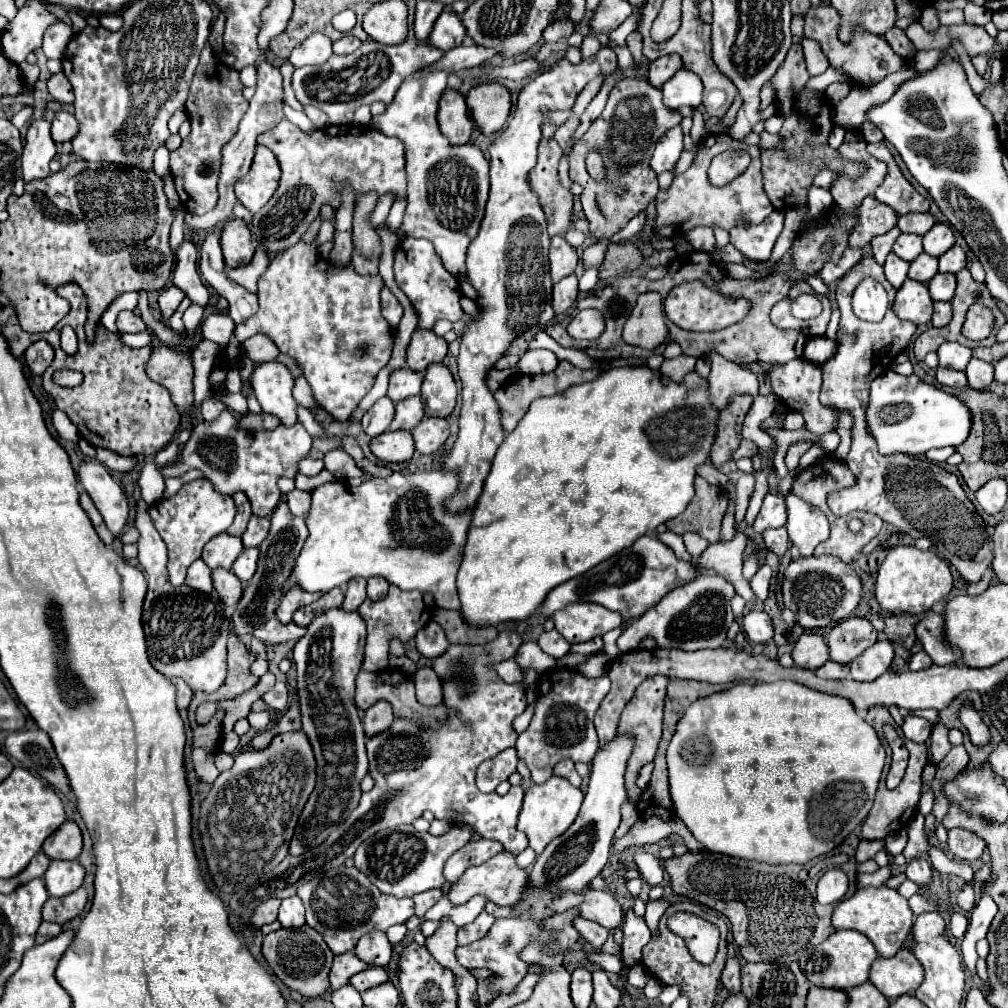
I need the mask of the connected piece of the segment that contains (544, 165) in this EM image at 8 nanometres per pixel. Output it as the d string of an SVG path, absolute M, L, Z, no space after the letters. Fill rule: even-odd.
M543 138L539 144L539 160L529 172L529 182L539 194L539 204L547 216L547 228L551 236L563 234L569 228L573 212L573 194L561 186L557 174L561 154L563 152L555 140Z

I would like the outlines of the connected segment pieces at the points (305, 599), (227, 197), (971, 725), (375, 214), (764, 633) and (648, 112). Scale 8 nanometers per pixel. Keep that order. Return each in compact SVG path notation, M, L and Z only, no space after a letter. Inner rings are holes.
M293 586L285 596L283 596L283 600L281 600L281 604L279 604L279 608L277 608L277 618L285 624L289 624L291 622L291 616L293 616L293 612L297 610L297 608L301 608L301 606L305 606L305 604L311 604L311 602L315 602L315 600L319 600L321 598L321 592L315 592L315 594L311 594L311 592L305 592L305 590L301 590L301 588L297 588L297 586Z
M263 60L259 66L257 66L257 92L255 96L251 98L251 104L249 104L249 110L247 114L243 116L241 124L239 124L239 130L237 134L233 136L233 140L229 144L223 146L221 150L221 174L219 174L219 202L217 206L203 214L203 216L193 216L193 214L187 214L185 216L185 224L195 230L213 230L217 226L223 226L225 222L231 220L233 216L233 206L237 202L235 198L235 192L233 192L233 184L243 178L249 168L251 168L251 160L253 160L253 154L255 154L255 146L257 146L257 136L261 132L267 132L269 128L273 128L273 124L281 122L283 118L283 78L281 78L281 72L269 62L269 60Z
M969 704L963 706L959 712L959 718L965 724L973 744L987 744L989 742L989 728L983 724L981 716L973 710L973 706L969 706Z
M386 194L378 199L376 207L372 212L370 219L373 228L376 228L378 225L380 225L386 220L393 202L393 194Z
M753 610L743 616L743 628L745 634L753 642L769 642L773 638L773 622L765 612Z
M647 76L625 78L611 90L605 110L591 124L585 136L575 142L569 154L569 176L573 182L583 186L581 204L591 224L591 232L595 234L595 240L615 234L635 214L645 210L647 204L657 196L657 174L651 170L649 160L657 140L669 128L681 124L681 120L681 112L663 104L661 90L653 88ZM591 150L599 150L603 158L603 166L607 172L607 178L603 182L593 180L585 168L585 158ZM615 188L623 188L625 192L615 194Z

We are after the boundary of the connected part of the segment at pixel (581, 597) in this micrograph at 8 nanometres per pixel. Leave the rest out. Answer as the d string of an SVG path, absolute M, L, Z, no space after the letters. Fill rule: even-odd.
M641 536L633 542L633 546L625 548L617 556L611 556L609 560L597 564L589 572L571 578L559 586L555 586L543 600L539 612L543 616L553 616L557 610L573 604L573 602L595 602L601 604L613 612L619 612L623 620L633 620L645 614L649 608L653 608L667 592L673 588L691 582L701 574L701 568L697 568L693 562L679 560L675 552L665 546L655 536Z

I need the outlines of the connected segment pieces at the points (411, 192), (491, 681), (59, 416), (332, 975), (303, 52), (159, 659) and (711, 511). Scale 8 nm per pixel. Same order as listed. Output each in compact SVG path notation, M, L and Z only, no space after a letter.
M433 72L421 80L403 82L393 98L393 104L381 116L373 116L369 128L395 136L405 144L405 172L407 172L407 210L399 230L399 238L427 238L435 246L447 272L453 276L465 274L467 246L479 232L483 220L487 192L489 192L489 162L475 144L455 148L441 134L435 114L441 92L447 88L445 72Z
M501 632L493 642L489 644L449 644L449 648L431 660L431 668L443 682L443 704L447 710L447 720L443 722L431 722L431 724L419 724L405 718L395 718L389 730L379 732L377 736L367 738L367 756L369 756L369 776L375 780L375 786L371 792L361 796L359 806L349 814L345 824L341 828L335 828L331 836L319 846L311 848L303 856L287 856L269 876L263 876L257 884L251 884L249 888L241 888L241 892L235 892L229 900L229 910L237 914L249 916L261 902L269 898L287 898L297 892L297 888L311 878L319 876L321 872L329 868L341 866L347 858L355 854L361 842L377 834L385 828L395 828L399 824L411 824L415 818L419 818L425 810L431 810L435 818L451 820L453 824L465 822L477 830L487 840L497 840L503 844L505 850L513 854L521 854L527 848L525 834L517 830L517 816L521 810L521 802L525 796L523 788L511 788L505 796L499 794L483 794L475 786L475 770L481 760L497 756L501 750L515 746L517 732L513 730L513 720L527 708L527 694L523 684L507 684L503 682L497 672L493 670L495 658L513 658L517 648L521 646L521 638L515 632Z
M53 410L53 426L57 430L57 434L63 438L63 440L71 440L71 442L79 442L79 430L77 426L67 418L65 412L61 410Z
M345 952L335 956L333 960L333 968L329 972L329 982L331 982L331 990L337 990L341 986L345 986L349 982L349 978L357 972L361 972L363 968L367 968L353 952Z
M311 34L303 44L299 44L293 52L289 62L299 68L299 66L319 66L329 60L331 56L331 40L323 34Z
M135 484L135 528L139 532L139 564L147 578L147 596L143 602L143 630L147 640L149 662L163 676L179 676L183 678L193 692L215 692L227 674L227 636L229 636L229 620L225 616L225 604L221 604L215 592L203 594L189 586L173 588L169 584L169 576L165 572L167 546L161 540L149 518L149 506L141 498L141 488Z
M699 476L695 480L695 490L697 494L689 502L689 508L677 518L669 520L667 526L677 534L697 532L709 540L709 544L715 544L721 540L721 520L727 512L727 494L723 488L711 486Z

